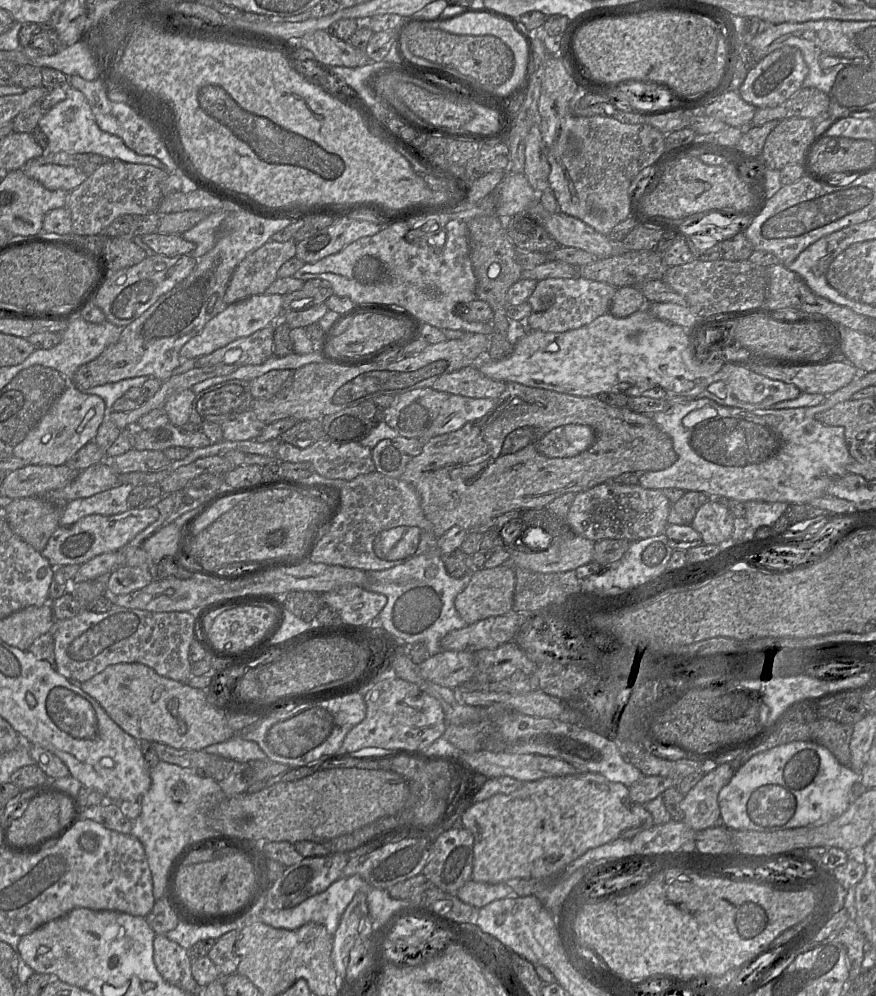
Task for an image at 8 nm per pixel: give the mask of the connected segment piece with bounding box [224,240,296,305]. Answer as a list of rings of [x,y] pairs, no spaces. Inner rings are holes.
[[[269,240],[249,253],[235,268],[228,283],[224,302],[233,304],[252,295],[266,293],[277,278],[280,267],[296,255],[296,243]]]

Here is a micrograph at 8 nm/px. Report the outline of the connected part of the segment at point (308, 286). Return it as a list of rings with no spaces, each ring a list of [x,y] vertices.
[[[309,279],[295,292],[282,295],[283,312],[302,311],[325,303],[334,294],[329,282]]]

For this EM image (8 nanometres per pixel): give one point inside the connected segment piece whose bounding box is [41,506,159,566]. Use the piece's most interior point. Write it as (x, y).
(92, 535)

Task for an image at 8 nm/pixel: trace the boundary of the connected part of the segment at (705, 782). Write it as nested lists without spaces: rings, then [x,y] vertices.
[[[729,763],[717,765],[704,774],[700,781],[683,797],[683,822],[696,831],[721,824],[718,795],[734,775]]]

